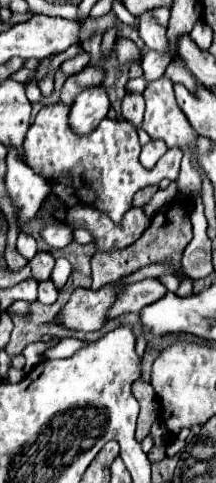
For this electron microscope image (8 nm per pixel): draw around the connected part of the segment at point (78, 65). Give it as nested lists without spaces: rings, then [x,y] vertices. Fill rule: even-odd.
[[[79,53],[77,57],[65,61],[65,63],[61,65],[61,71],[63,71],[65,75],[73,75],[73,73],[83,71],[87,65],[89,65],[89,53]]]

